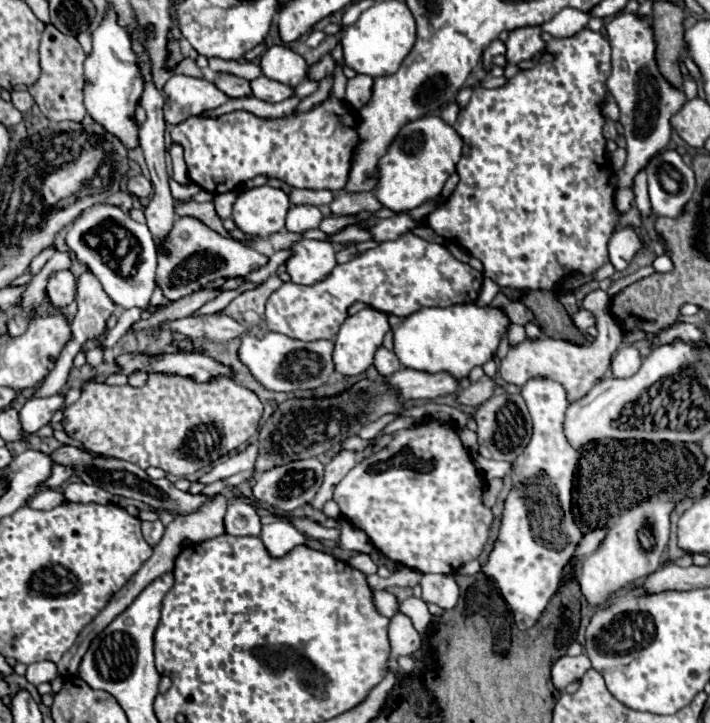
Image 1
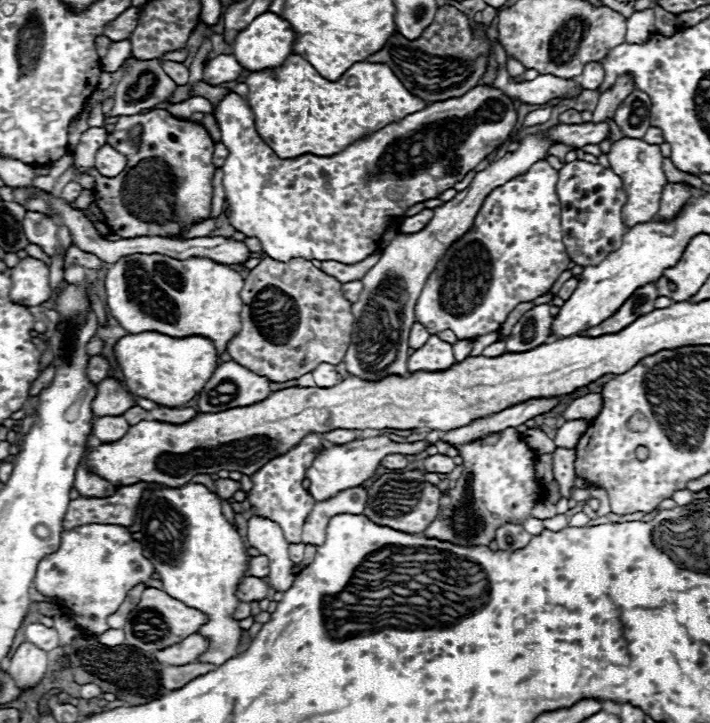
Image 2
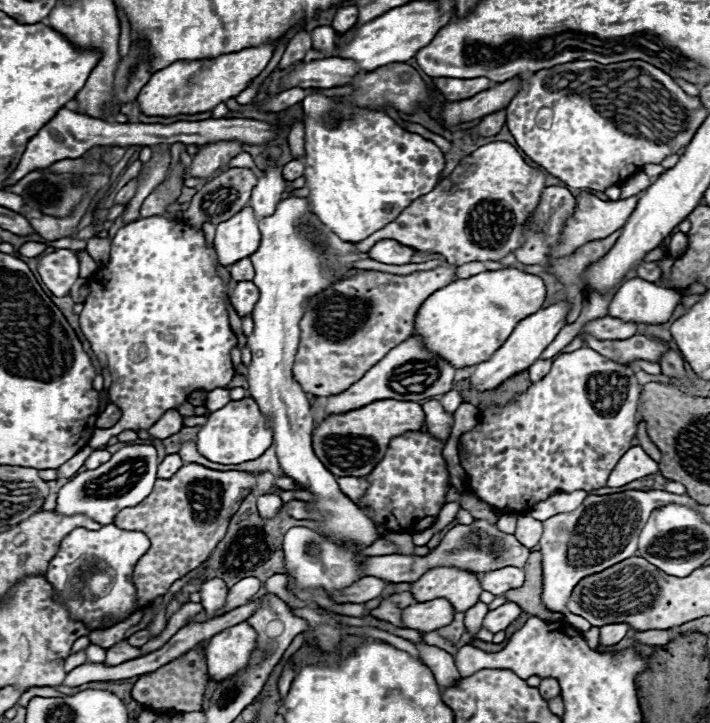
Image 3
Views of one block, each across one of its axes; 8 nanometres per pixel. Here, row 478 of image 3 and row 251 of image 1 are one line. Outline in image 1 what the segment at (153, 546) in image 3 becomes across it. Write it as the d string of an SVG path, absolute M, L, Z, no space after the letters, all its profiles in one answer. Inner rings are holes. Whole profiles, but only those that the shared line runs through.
M178 216L174 220L172 230L164 238L162 246L158 246L158 270L156 270L156 286L162 290L164 300L176 302L184 296L190 296L202 290L216 278L236 278L246 276L252 270L258 270L268 262L266 256L248 248L246 244L224 238L210 230L206 224L192 216Z

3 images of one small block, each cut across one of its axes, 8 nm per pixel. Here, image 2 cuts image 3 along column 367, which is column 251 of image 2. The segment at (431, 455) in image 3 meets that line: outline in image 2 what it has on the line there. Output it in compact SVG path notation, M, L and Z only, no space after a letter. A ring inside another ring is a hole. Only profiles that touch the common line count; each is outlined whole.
M308 434L296 448L292 448L290 452L282 456L276 456L268 464L264 464L256 474L250 476L254 482L254 488L250 490L250 496L248 496L252 510L264 518L274 520L282 528L282 534L290 544L300 542L302 526L316 504L314 498L308 496L308 490L302 486L302 480L308 466L312 466L316 454L322 448L324 448L324 440L320 438L320 434Z

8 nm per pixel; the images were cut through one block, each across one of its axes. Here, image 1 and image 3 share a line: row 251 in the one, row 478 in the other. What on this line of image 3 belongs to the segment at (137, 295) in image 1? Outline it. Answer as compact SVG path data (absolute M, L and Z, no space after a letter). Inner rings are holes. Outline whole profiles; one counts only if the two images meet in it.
M144 442L140 444L126 444L118 452L112 454L108 462L94 470L84 470L74 474L58 492L56 500L56 514L84 514L100 524L112 524L114 516L130 506L136 506L142 502L154 482L156 482L156 468L158 468L158 456L156 448L148 446Z

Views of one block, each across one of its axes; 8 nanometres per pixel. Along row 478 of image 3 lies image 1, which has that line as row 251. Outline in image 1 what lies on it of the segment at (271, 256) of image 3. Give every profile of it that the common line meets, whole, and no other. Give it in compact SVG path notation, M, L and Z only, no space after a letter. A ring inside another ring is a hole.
M298 240L292 246L292 256L286 262L286 270L294 284L312 286L324 280L336 266L336 252L330 242Z

